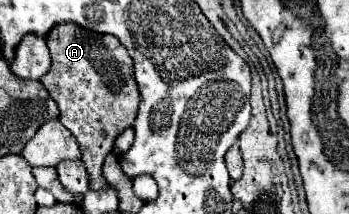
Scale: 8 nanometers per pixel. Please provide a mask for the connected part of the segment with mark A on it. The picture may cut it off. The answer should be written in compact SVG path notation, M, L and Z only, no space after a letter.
M62 22L48 32L52 68L40 78L60 110L60 122L76 136L82 148L82 162L88 172L90 190L106 190L110 184L102 176L104 158L112 152L116 138L132 126L140 104L134 80L134 62L118 38L84 30L72 22Z

